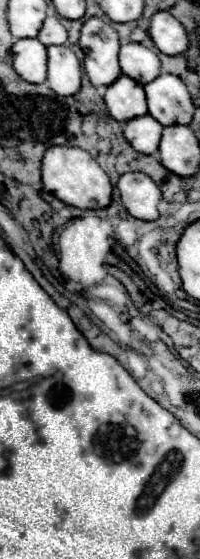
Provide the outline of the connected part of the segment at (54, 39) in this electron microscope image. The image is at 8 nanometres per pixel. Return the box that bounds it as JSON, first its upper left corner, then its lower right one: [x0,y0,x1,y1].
[37,16,67,46]

